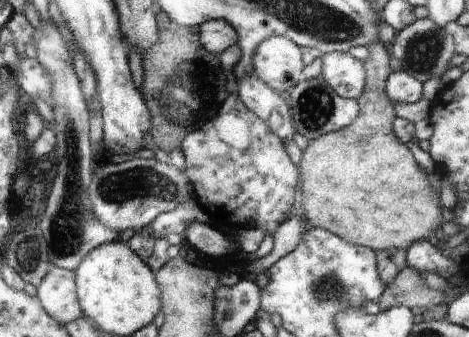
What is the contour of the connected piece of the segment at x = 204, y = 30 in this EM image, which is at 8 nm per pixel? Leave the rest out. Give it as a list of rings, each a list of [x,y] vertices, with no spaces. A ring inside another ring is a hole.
[[[210,19],[204,25],[199,26],[201,30],[202,46],[211,53],[224,53],[230,46],[236,45],[240,35],[234,27],[222,19]]]

